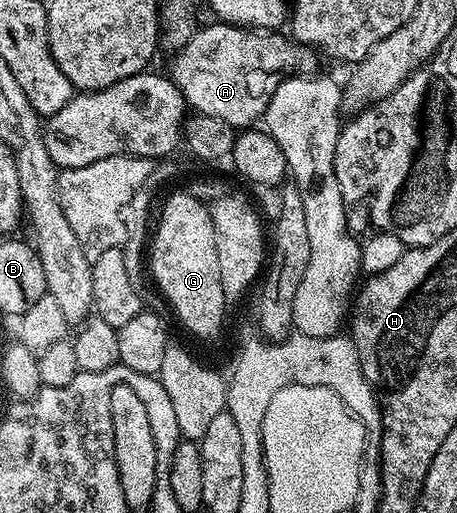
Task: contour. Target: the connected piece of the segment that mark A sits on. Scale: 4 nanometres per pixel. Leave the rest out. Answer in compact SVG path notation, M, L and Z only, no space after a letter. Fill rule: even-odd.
M220 20L210 21L210 26L194 29L193 34L180 50L172 55L174 85L185 98L186 107L198 114L206 114L215 120L223 120L235 128L249 128L264 115L267 104L282 76L309 76L319 61L318 55L308 46L281 32L258 32L252 28L233 26Z

